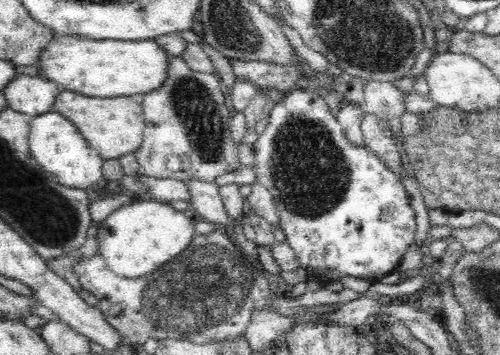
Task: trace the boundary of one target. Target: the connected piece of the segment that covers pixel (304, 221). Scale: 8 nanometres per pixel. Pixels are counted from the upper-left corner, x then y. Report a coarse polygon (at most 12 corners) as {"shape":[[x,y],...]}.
{"shape":[[295,88],[256,181],[305,271],[371,282],[414,242],[396,172]]}

